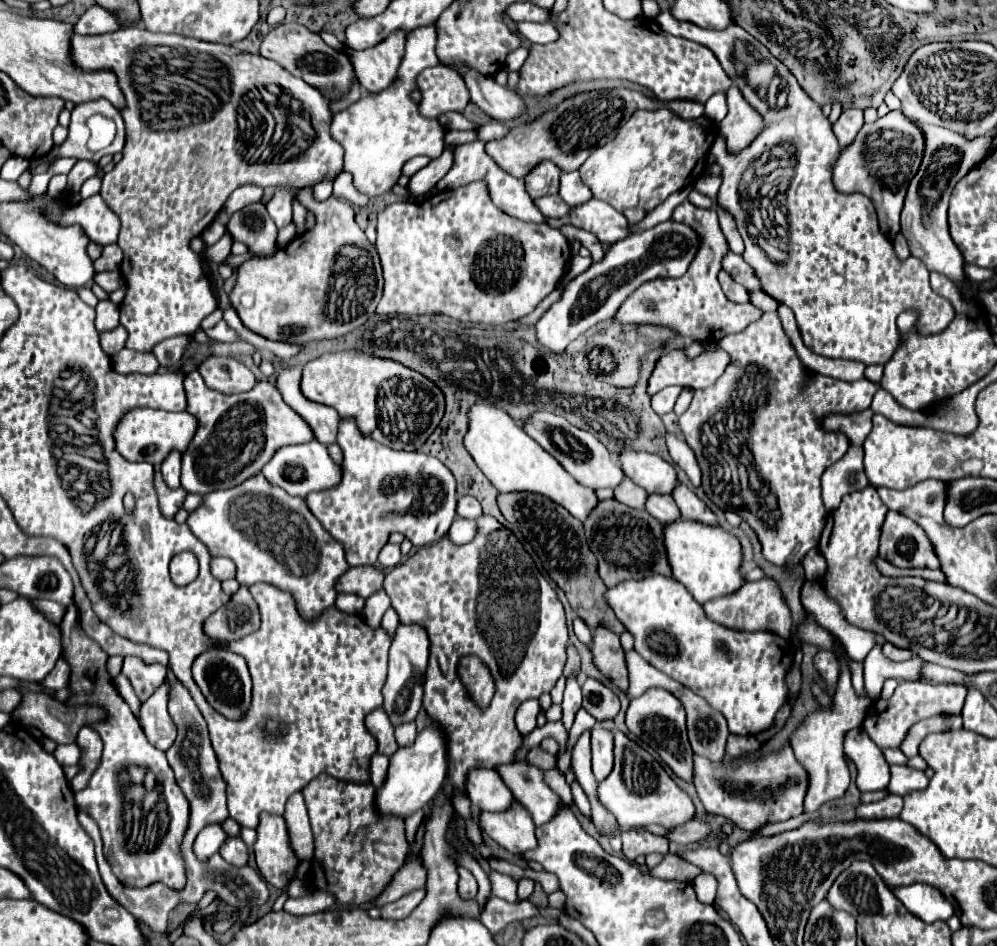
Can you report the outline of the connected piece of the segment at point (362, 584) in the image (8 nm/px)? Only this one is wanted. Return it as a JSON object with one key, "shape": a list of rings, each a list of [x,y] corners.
{"shape":[[[357,566],[349,568],[337,584],[337,592],[343,594],[357,594],[363,598],[369,598],[373,592],[377,592],[383,586],[383,572],[375,566]]]}

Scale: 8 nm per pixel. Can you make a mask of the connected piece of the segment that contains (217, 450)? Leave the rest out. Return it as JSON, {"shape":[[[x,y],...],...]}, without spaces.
{"shape":[[[197,370],[187,374],[183,382],[185,394],[187,394],[187,408],[191,416],[197,418],[197,432],[191,438],[191,444],[183,452],[183,488],[193,494],[209,494],[213,490],[227,490],[233,486],[239,486],[243,480],[255,476],[261,472],[261,468],[269,462],[269,458],[283,446],[289,444],[303,444],[313,440],[313,432],[303,418],[291,410],[285,400],[281,398],[279,390],[271,382],[257,382],[252,390],[238,395],[219,394],[217,390],[211,390],[205,386],[205,382]]]}

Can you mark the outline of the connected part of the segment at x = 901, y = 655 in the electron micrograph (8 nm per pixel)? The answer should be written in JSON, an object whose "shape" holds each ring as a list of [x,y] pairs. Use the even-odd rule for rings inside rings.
{"shape":[[[885,644],[883,646],[883,654],[893,660],[893,662],[903,662],[903,660],[909,660],[913,654],[909,650],[901,650],[901,648],[895,648],[893,644]]]}

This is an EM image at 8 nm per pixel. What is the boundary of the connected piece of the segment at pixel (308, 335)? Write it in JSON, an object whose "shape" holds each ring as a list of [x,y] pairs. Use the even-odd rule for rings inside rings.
{"shape":[[[301,188],[297,192],[297,200],[315,216],[315,226],[309,232],[295,236],[295,240],[289,246],[281,248],[275,256],[271,258],[253,256],[247,262],[243,262],[237,268],[237,284],[229,294],[231,304],[237,310],[241,322],[251,332],[267,340],[277,340],[287,344],[331,340],[363,326],[367,318],[375,314],[375,308],[383,292],[383,274],[381,274],[377,250],[375,246],[371,250],[371,242],[367,240],[365,232],[357,226],[353,206],[343,200],[337,200],[335,196],[329,196],[327,200],[319,202],[313,198],[313,188]]]}

